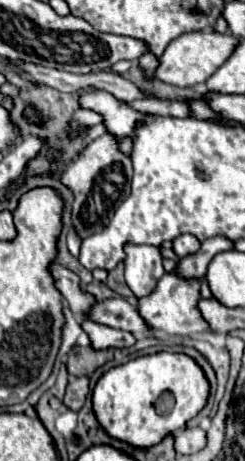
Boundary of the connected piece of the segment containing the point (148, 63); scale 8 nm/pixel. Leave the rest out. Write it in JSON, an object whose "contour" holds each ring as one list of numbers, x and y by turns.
{"contour":[[145,52,137,62,139,62,139,70,141,70,147,78,155,78,155,70,157,70,157,66,159,66,159,60,157,60,151,52]]}

